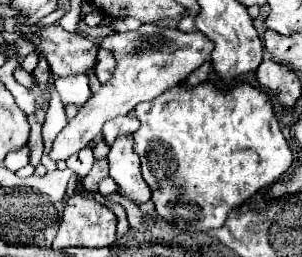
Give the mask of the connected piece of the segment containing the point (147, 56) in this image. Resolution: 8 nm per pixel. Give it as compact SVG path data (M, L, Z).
M133 17L116 19L114 26L125 33L117 31L101 41L99 47L111 49L117 57L115 75L105 85L101 85L101 89L79 109L75 119L71 119L67 127L55 137L47 153L53 161L67 161L71 155L75 155L99 137L105 121L119 115L127 115L135 109L137 103L151 101L159 97L165 89L179 85L191 71L201 67L211 57L213 43L203 33L183 33L179 29L171 29L157 23L141 24Z

